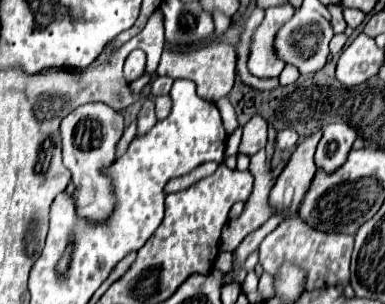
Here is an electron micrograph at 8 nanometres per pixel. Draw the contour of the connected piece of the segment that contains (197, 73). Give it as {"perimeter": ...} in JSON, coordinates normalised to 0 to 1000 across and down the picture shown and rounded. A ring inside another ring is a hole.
{"perimeter":[[[551,132],[540,148],[525,148],[483,174],[426,161],[405,230],[413,250],[447,260],[494,260],[509,273],[509,299],[535,332],[566,332],[592,313],[608,280],[608,155],[577,132]]]}

